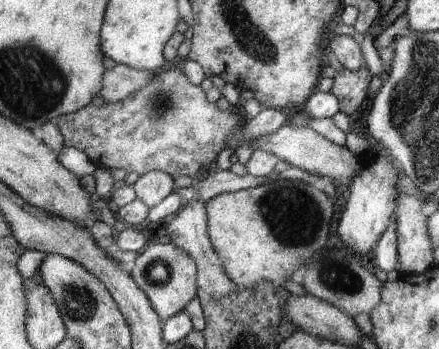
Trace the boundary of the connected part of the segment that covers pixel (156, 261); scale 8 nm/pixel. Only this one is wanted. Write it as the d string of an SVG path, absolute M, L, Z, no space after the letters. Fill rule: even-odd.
M167 240L155 246L147 246L133 260L133 268L129 274L137 282L137 286L145 292L153 310L159 314L159 320L177 316L179 310L195 296L195 290L199 290L197 288L197 262L183 248Z

